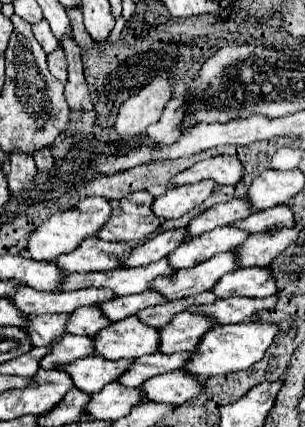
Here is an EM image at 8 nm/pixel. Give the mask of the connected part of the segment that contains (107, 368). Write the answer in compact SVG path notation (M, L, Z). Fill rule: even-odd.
M92 355L92 357L82 357L80 361L72 361L72 365L64 365L64 373L68 373L74 381L74 387L84 391L84 393L98 393L106 383L116 381L132 361L128 359L118 359L118 361L108 361L104 357Z

